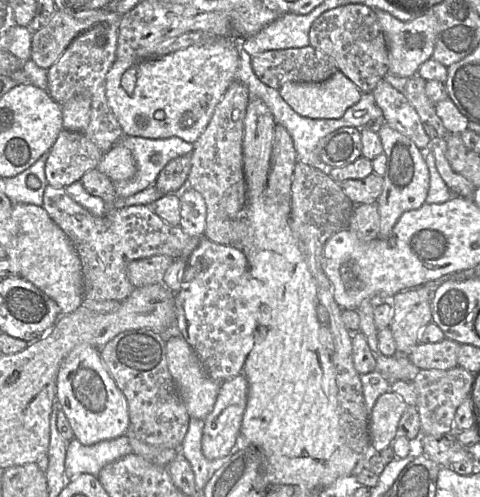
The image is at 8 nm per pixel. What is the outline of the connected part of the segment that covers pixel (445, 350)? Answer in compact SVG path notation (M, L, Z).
M448 338L435 343L418 343L408 355L419 369L447 370L457 367L460 344Z

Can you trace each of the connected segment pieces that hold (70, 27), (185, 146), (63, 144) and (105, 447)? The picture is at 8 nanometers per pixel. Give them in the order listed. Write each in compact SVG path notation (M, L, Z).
M56 10L49 23L33 33L31 59L40 68L48 70L83 31L100 22L118 23L119 28L121 16L115 10L115 12L99 12L87 19L77 19Z
M124 134L118 143L131 151L136 162L136 173L131 179L113 183L121 199L155 185L161 170L170 160L194 150L194 144L178 137L150 139Z
M63 129L45 164L48 184L65 188L98 167L104 153L83 133Z
M126 435L85 446L75 437L68 442L65 459L67 480L72 480L82 474L98 477L101 469L130 453L133 449Z

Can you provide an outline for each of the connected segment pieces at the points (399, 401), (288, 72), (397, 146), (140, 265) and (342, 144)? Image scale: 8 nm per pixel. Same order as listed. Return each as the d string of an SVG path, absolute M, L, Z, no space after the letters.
M392 390L377 398L369 416L371 446L377 452L396 438L399 420L407 406L404 399Z
M311 45L261 52L252 57L251 65L256 76L274 89L280 89L287 82L323 82L339 70L333 58Z
M388 125L383 126L377 133L380 136L383 152L387 158L382 192L375 201L380 216L378 238L386 239L404 212L416 210L426 203L430 175L424 158L424 151L419 149L410 138Z
M164 255L133 260L127 266L128 278L135 288L163 283L164 274L173 260Z
M342 127L329 133L319 142L318 155L328 169L354 162L362 156L361 129Z

